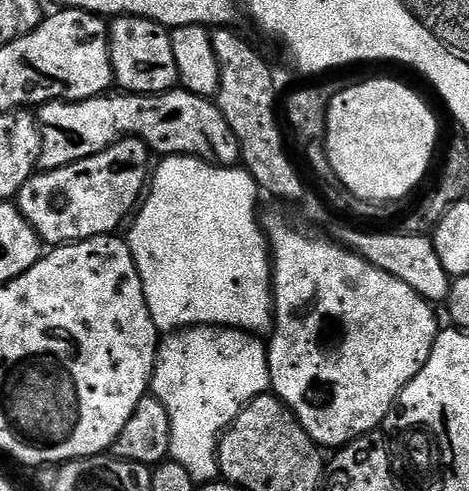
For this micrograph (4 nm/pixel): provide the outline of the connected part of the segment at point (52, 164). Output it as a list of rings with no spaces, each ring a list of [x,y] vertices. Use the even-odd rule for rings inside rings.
[[[182,89],[164,91],[161,95],[115,94],[99,95],[96,99],[86,99],[80,103],[60,101],[42,104],[37,111],[41,133],[39,167],[44,171],[52,171],[61,169],[65,165],[73,165],[85,157],[93,157],[93,153],[101,153],[106,147],[124,137],[141,140],[159,157],[190,155],[193,159],[213,163],[216,167],[233,167],[240,162],[237,137],[233,137],[233,129],[229,129],[229,121],[225,121],[218,106],[210,98],[194,95],[192,91]]]

